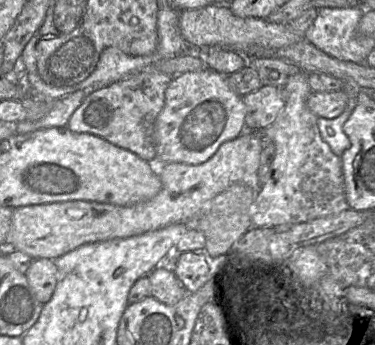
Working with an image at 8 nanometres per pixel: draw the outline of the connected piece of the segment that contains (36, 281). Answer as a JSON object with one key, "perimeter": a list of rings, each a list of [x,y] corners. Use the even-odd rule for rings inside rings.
{"perimeter":[[[38,258],[25,273],[29,286],[41,304],[47,303],[56,288],[57,267],[53,259]]]}

